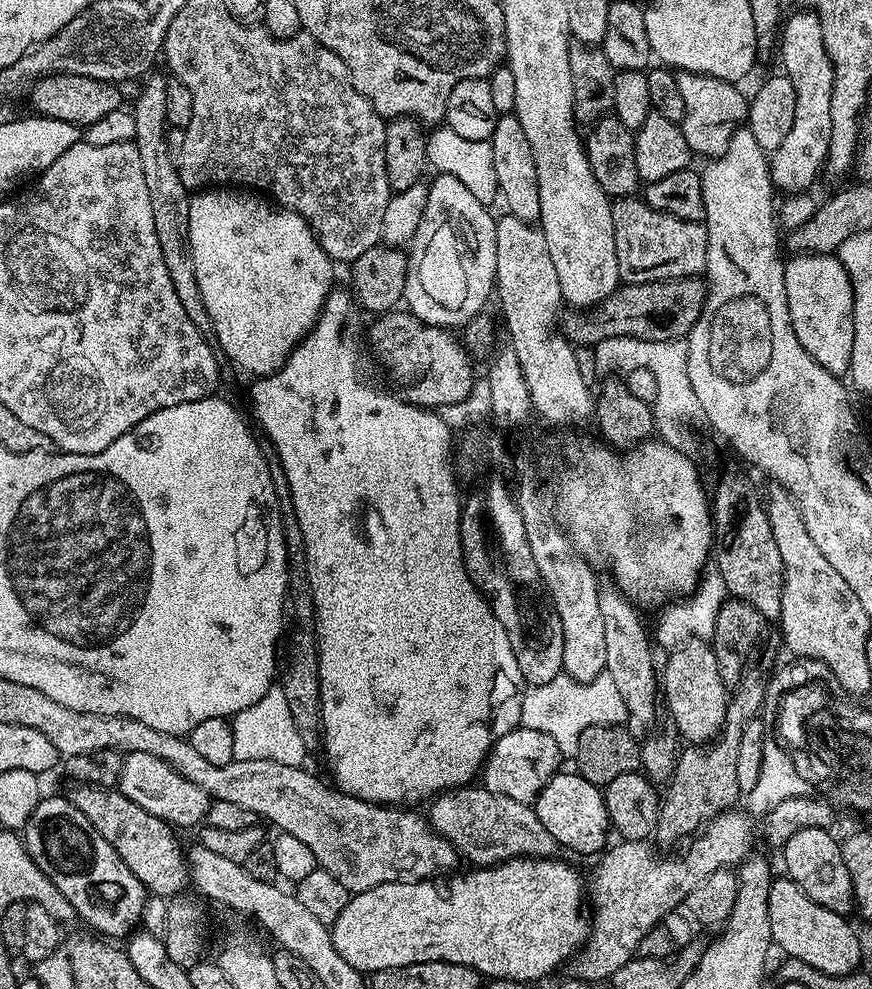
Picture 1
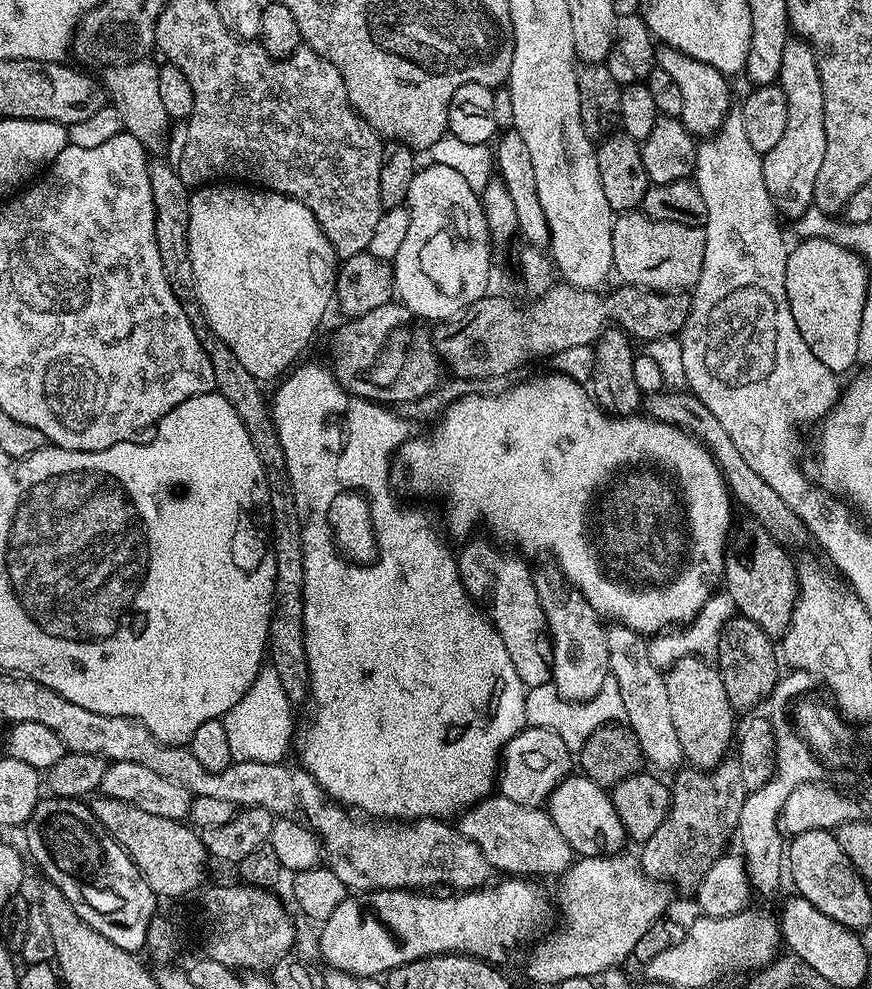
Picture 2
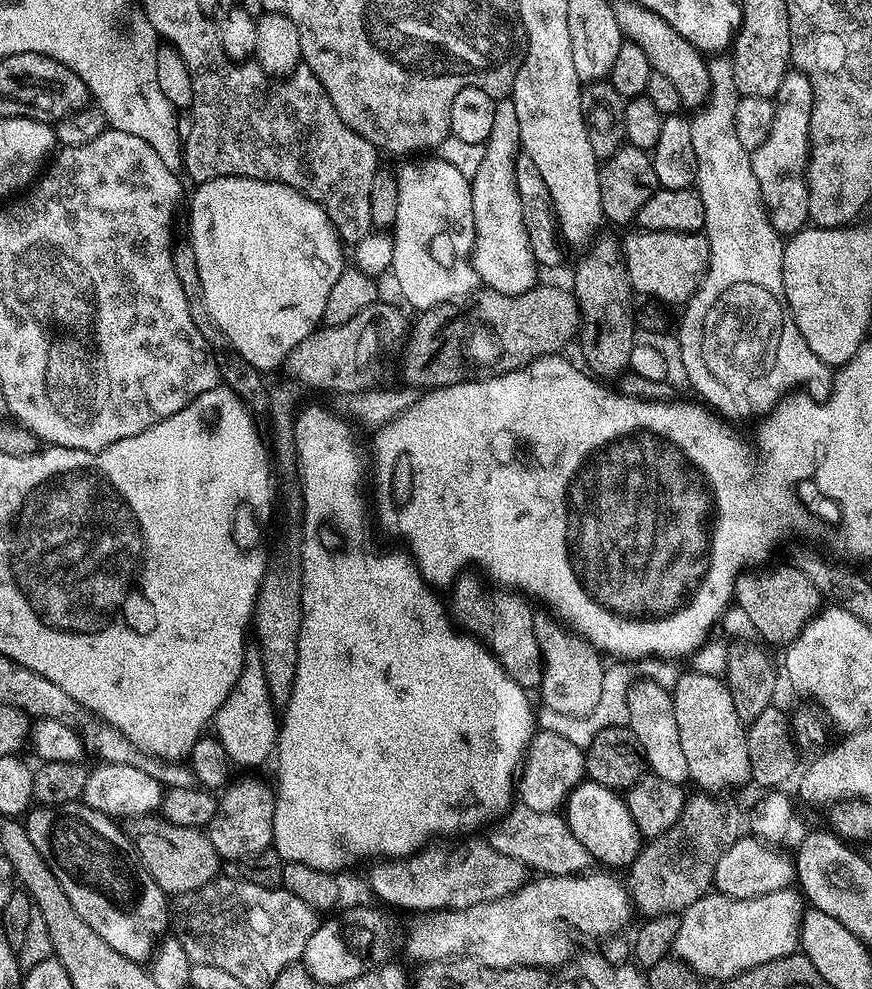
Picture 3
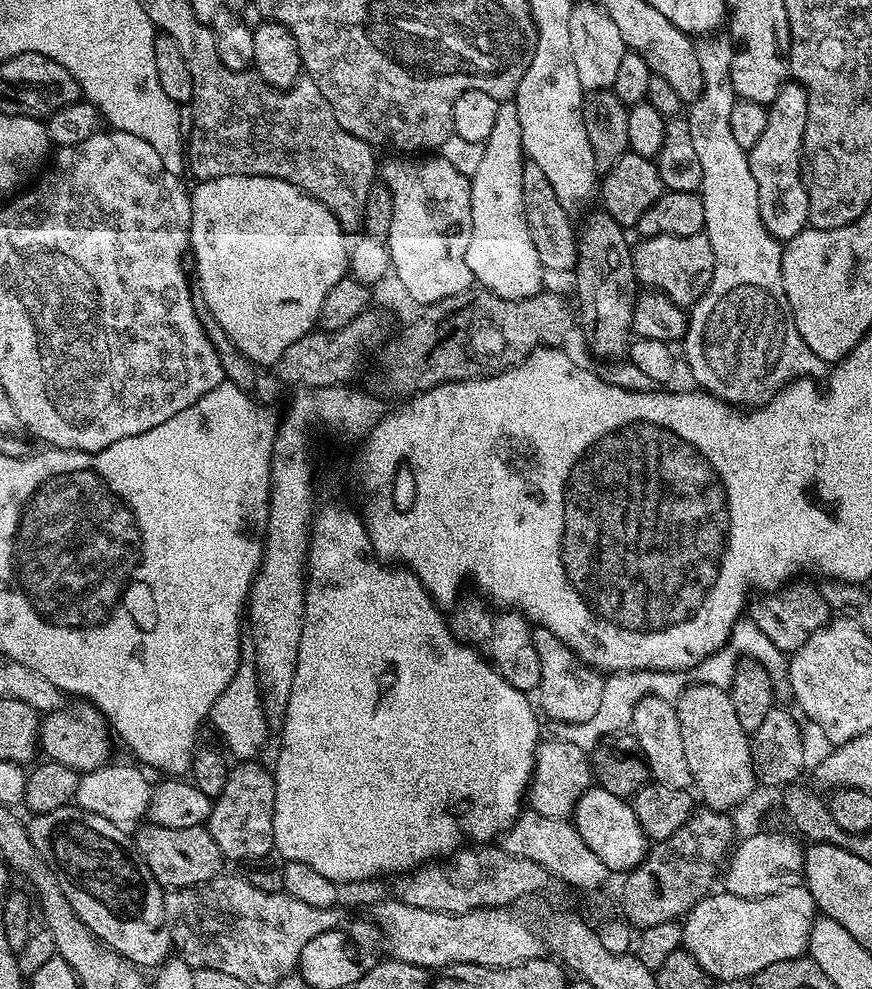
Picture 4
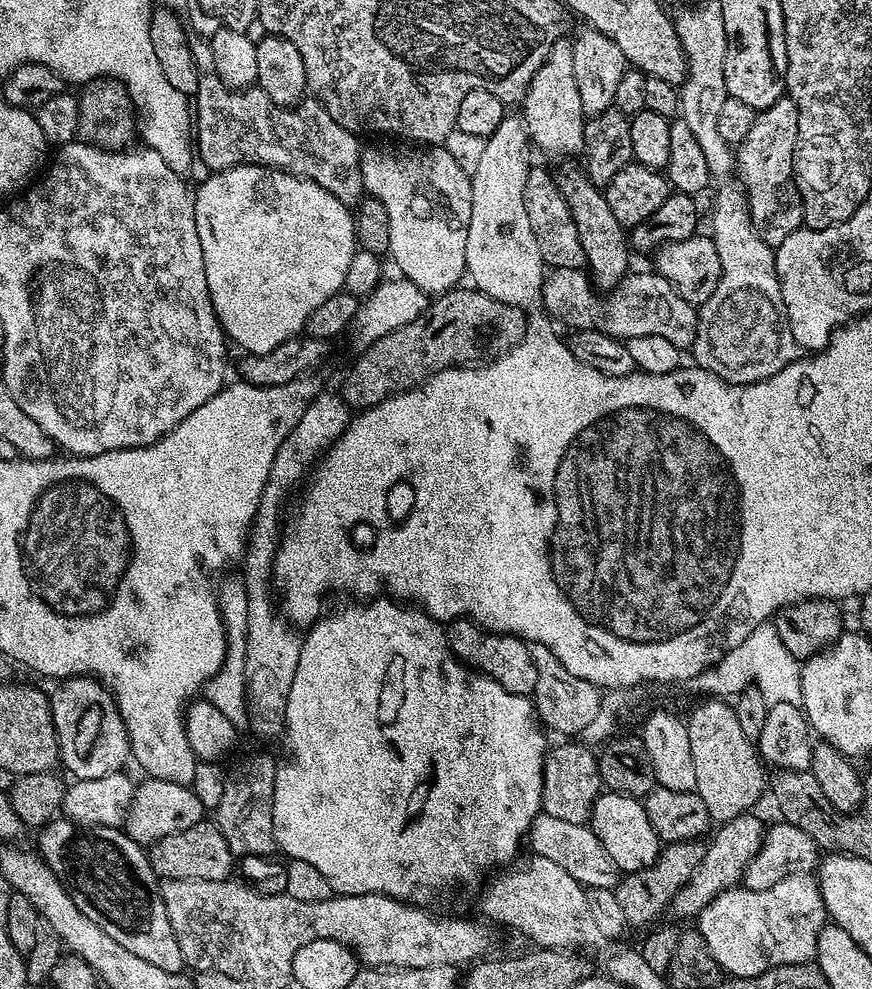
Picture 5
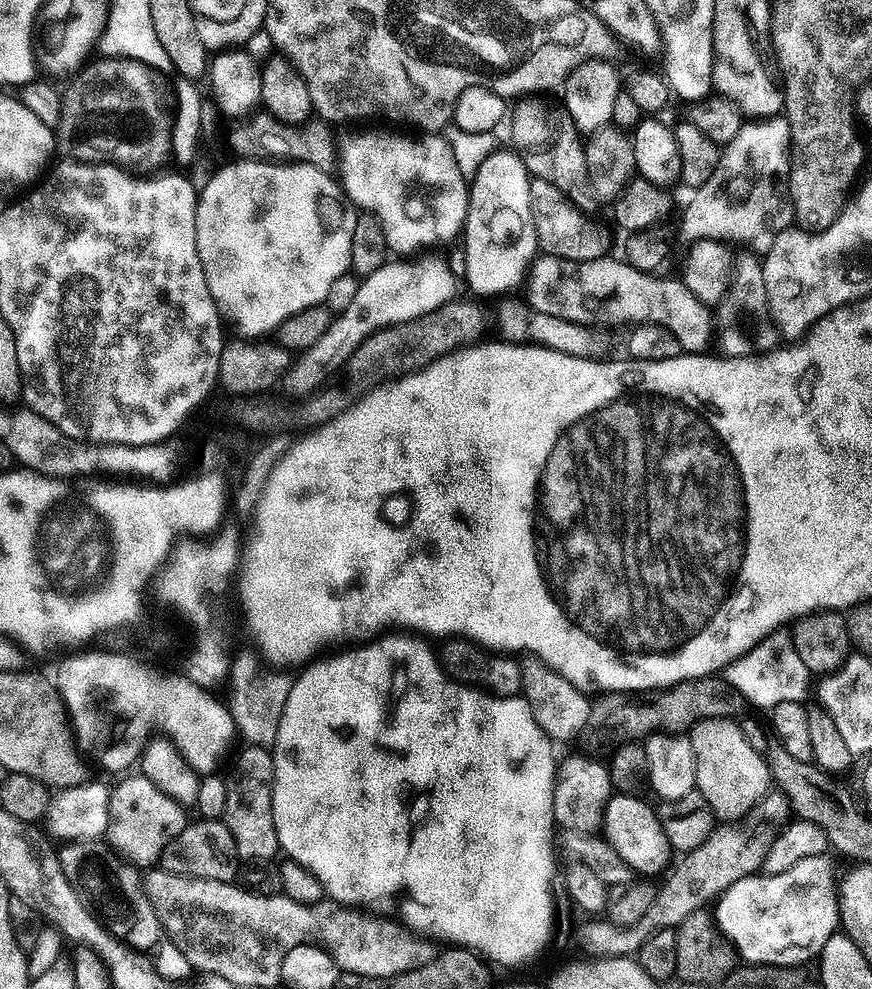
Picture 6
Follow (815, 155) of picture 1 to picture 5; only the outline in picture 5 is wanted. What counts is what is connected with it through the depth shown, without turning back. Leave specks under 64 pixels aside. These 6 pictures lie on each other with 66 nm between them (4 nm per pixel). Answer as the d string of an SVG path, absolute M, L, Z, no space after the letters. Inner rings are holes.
M785 94L778 102L774 102L774 106L757 111L754 126L750 126L750 134L746 134L734 152L734 172L743 187L744 195L748 197L748 213L752 216L752 225L756 227L762 242L766 242L773 250L786 242L786 238L797 232L804 222L802 198L792 173L797 138L798 110Z

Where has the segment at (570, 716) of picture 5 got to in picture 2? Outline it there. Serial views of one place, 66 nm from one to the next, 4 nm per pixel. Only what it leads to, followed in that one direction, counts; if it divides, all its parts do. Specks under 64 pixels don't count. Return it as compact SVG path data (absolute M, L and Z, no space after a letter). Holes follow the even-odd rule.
M537 567L534 572L540 605L546 614L548 635L552 637L551 683L556 685L558 694L562 694L562 698L577 702L592 700L594 694L598 694L598 690L602 690L602 686L610 674L608 670L610 650L606 646L606 626L602 617L590 606L590 602L586 602L586 598L564 579L564 574L559 567L551 567L540 569Z

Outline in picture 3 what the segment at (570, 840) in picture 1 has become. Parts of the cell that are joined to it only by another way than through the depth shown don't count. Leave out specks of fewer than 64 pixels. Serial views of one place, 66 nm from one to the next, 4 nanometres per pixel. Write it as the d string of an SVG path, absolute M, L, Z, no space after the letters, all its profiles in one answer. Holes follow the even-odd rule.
M585 779L568 795L562 815L568 821L574 838L578 838L582 846L586 846L589 857L595 863L596 860L600 863L597 865L608 870L624 870L634 862L634 858L638 858L642 837L638 826L634 826L634 818L630 818L630 810L621 793Z

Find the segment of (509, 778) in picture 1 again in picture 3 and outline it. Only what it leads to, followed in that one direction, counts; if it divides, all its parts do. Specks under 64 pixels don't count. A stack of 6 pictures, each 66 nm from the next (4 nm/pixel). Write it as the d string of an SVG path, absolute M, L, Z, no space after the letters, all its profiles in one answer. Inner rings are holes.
M537 731L528 744L518 776L519 803L539 812L563 809L568 795L585 779L584 754L585 749L574 746L574 742L570 742L570 738L562 738L562 734Z

